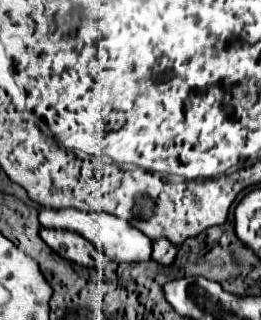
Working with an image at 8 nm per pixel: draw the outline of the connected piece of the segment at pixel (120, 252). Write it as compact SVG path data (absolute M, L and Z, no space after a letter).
M41 209L39 221L43 227L51 229L69 229L79 233L81 237L89 239L97 249L105 253L107 259L117 263L135 263L135 261L149 261L151 259L151 239L143 235L139 229L131 227L125 219L119 219L111 213L85 213L79 209Z

